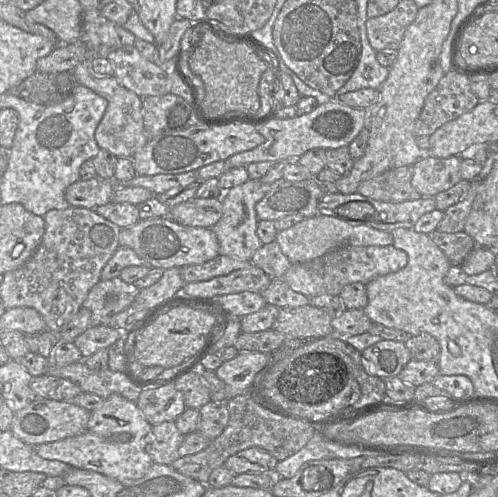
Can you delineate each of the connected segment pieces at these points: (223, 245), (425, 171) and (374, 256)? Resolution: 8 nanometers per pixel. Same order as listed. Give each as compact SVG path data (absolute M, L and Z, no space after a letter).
M249 179L245 183L223 193L222 217L212 227L219 242L220 254L243 261L250 261L255 251L263 245L257 235L259 219L256 213L256 205L264 197L269 188L270 184L265 184L257 179Z
M424 155L413 165L412 186L424 197L434 197L462 179L461 157L437 158Z
M393 245L343 246L308 262L292 263L286 271L283 280L293 291L306 297L321 294L339 296L346 285L352 283L367 284L379 276L399 271L406 266L407 262L407 254Z

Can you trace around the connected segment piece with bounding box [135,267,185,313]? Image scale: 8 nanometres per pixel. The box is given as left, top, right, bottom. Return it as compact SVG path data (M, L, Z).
M173 267L163 271L162 277L152 286L140 289L135 303L147 309L146 313L154 310L169 299L180 294L184 286L181 268Z

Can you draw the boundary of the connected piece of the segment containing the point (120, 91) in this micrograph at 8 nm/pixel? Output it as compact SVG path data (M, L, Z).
M91 58L79 63L73 70L77 82L90 88L108 101L108 106L95 131L95 140L100 149L120 157L132 157L149 140L144 128L143 100L125 88L113 75L97 75L91 66Z

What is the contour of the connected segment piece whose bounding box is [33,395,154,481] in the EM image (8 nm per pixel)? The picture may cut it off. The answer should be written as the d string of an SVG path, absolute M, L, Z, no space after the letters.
M112 395L91 411L86 432L33 447L44 459L58 460L119 481L131 481L143 477L154 463L149 454L151 431L152 425L144 418L136 402Z

